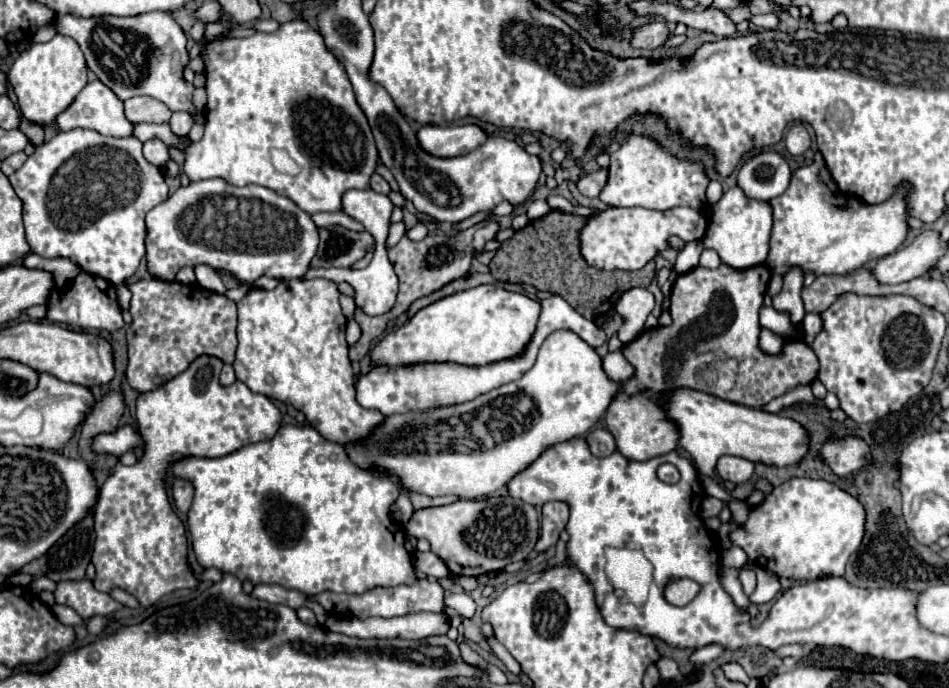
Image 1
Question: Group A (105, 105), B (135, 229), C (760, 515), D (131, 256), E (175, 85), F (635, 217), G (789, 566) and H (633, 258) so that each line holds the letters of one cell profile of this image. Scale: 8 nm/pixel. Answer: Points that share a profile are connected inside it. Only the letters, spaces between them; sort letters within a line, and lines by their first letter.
A
B D
C G
E
F H

